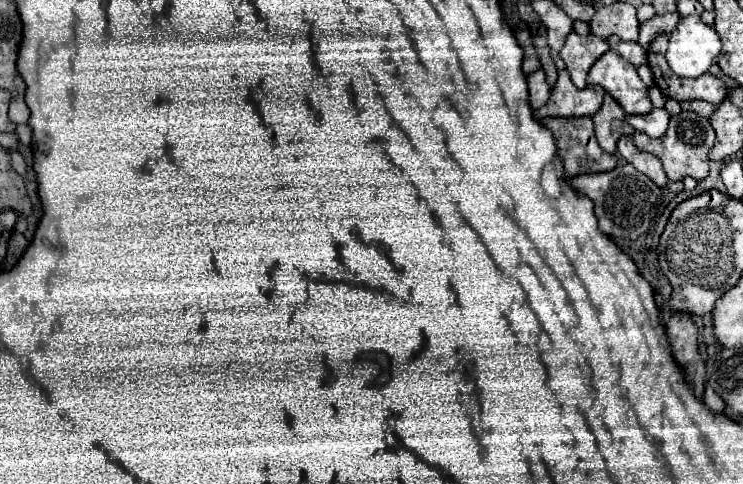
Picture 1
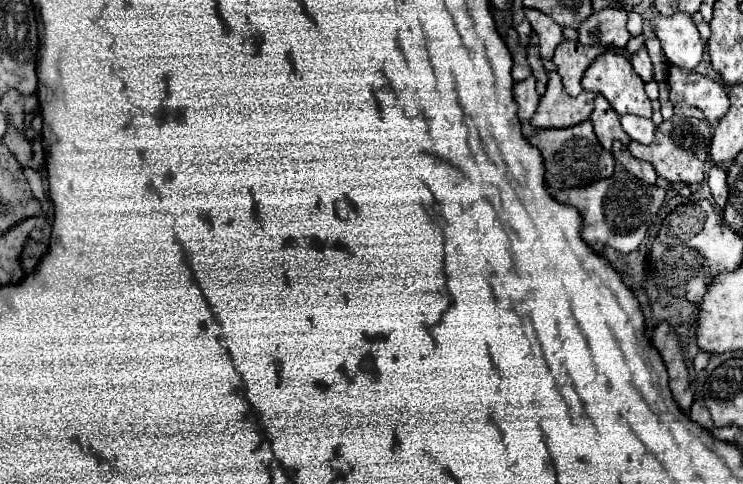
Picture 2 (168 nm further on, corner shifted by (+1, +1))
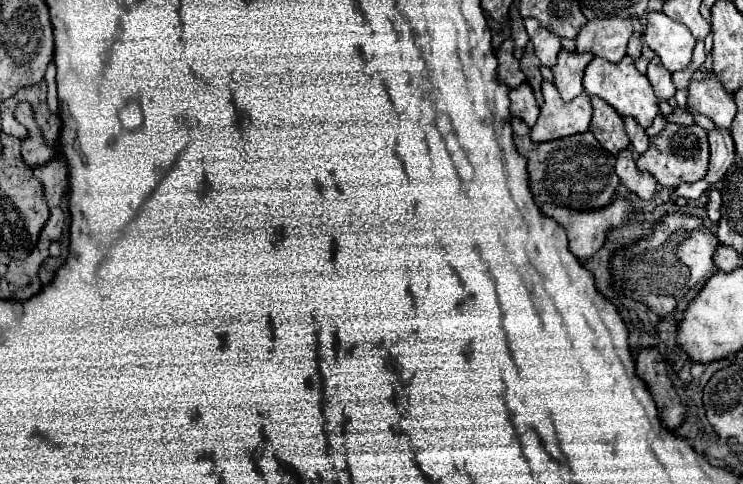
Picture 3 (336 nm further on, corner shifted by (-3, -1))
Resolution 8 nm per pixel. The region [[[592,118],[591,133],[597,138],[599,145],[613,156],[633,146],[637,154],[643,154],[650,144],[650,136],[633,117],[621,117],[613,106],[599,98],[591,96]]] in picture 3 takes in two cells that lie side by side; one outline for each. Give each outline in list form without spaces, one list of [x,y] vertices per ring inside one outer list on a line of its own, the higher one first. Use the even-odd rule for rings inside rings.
[[[591,96],[590,98],[593,110],[590,120],[591,133],[595,135],[604,150],[617,156],[620,150],[628,149],[630,146],[622,117],[613,106],[599,96]]]
[[[622,117],[622,120],[630,140],[630,146],[633,146],[633,150],[637,154],[645,153],[650,144],[650,136],[647,135],[646,129],[643,129],[643,126],[640,126],[633,117]]]

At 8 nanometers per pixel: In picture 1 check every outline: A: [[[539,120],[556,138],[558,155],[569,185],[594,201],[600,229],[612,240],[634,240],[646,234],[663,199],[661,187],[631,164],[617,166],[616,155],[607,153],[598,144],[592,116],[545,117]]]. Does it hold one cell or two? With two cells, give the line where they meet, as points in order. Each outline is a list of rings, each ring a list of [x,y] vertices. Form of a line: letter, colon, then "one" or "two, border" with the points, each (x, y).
A: two, border (616, 167), (598, 172), (581, 173), (574, 176), (569, 182)

